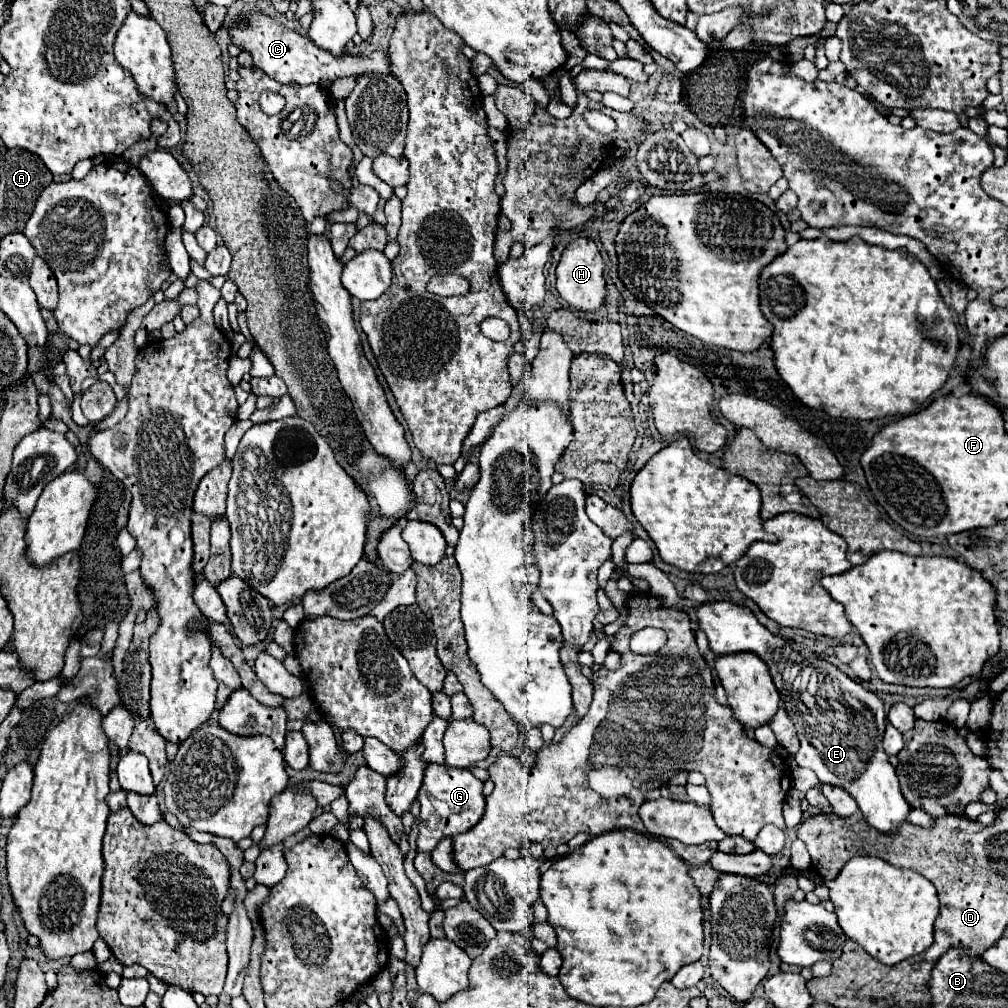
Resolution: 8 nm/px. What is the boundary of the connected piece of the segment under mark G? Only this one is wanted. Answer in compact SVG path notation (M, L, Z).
M428 765L424 771L424 783L418 791L418 801L422 805L420 813L420 835L418 835L418 851L430 853L436 843L444 837L454 837L472 829L484 815L484 795L482 781L476 779L468 769L452 769L448 765Z

